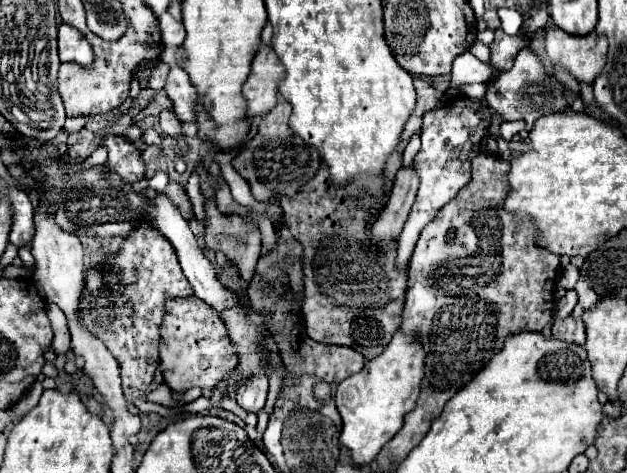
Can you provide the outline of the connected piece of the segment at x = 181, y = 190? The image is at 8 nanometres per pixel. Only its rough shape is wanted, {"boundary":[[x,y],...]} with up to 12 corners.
{"boundary":[[169,181],[161,193],[187,221],[195,217],[181,183]]}

